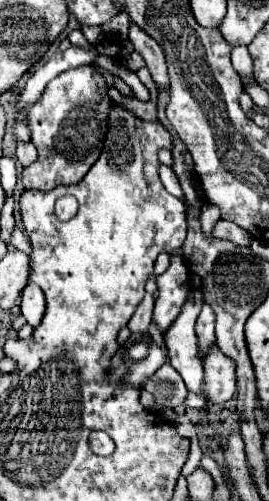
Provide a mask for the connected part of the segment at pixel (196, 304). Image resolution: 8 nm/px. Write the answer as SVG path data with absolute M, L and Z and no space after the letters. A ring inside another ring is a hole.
M199 289L191 291L181 313L163 333L165 347L169 351L169 363L183 377L185 385L193 393L201 393L203 387L203 361L197 355L195 341L195 321L203 307L203 293Z

